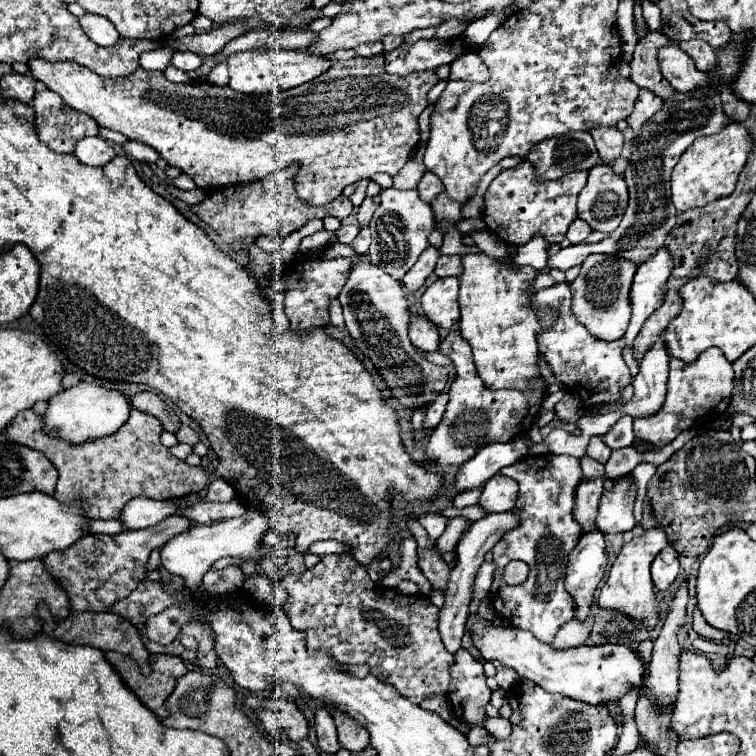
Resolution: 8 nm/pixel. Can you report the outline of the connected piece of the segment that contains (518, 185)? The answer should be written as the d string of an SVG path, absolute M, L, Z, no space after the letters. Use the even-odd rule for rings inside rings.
M525 158L515 168L503 170L485 194L483 220L505 244L523 246L533 234L543 234L549 244L559 244L565 238L569 224L577 218L577 196L587 184L587 172L571 172L557 180L535 178L535 168Z

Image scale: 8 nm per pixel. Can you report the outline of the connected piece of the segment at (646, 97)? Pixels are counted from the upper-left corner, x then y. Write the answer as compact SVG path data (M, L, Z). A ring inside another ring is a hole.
M647 88L639 90L639 98L635 102L635 110L633 114L627 118L629 126L633 128L633 132L637 134L641 130L641 126L653 118L655 112L659 112L663 106L663 100L657 98L653 92L647 92Z

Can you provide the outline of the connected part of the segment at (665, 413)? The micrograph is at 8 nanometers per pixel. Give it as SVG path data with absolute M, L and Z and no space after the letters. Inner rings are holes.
M707 348L691 364L671 358L665 402L655 414L633 418L635 436L649 442L653 448L661 448L683 430L703 428L723 418L731 400L731 390L733 390L733 368L719 348Z

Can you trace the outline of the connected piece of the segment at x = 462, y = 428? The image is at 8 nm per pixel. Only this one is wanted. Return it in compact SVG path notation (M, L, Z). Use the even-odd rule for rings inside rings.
M451 330L443 338L439 352L451 358L455 366L455 378L449 388L447 410L425 448L429 460L439 464L463 464L475 456L483 444L507 442L519 434L525 434L533 426L545 396L545 382L541 378L535 378L529 390L489 390L478 376L471 356L471 346L467 340L463 340L459 330Z

